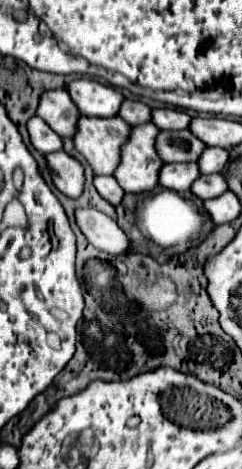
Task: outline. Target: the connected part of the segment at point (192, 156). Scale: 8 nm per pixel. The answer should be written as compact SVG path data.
M162 130L156 138L156 150L164 162L196 162L206 144L188 130Z

